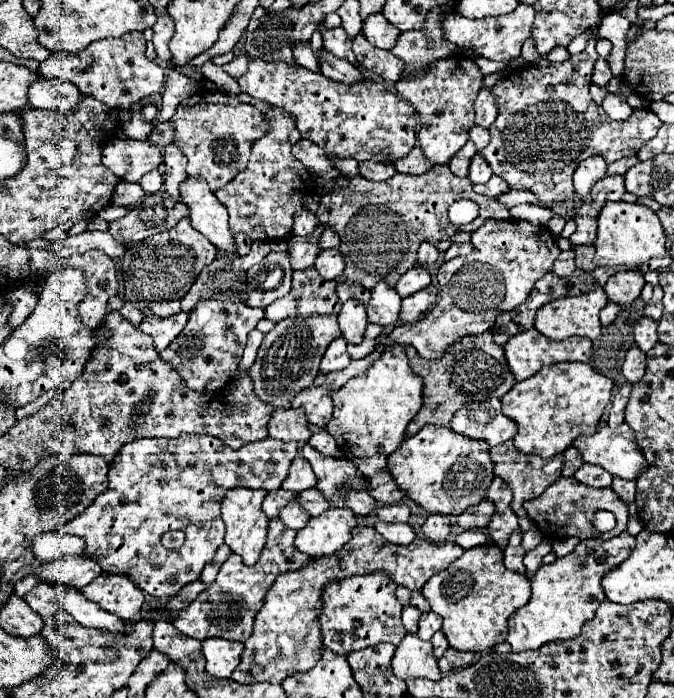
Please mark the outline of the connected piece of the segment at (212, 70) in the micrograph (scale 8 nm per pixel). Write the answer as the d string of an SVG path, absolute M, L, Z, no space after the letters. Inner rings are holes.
M206 60L202 66L202 76L206 76L208 80L212 80L220 90L228 92L228 94L240 94L240 88L236 84L234 78L230 78L220 66L216 66L212 60Z

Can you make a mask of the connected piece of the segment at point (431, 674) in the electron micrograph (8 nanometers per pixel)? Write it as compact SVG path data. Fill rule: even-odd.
M406 634L404 640L398 644L392 658L392 672L400 680L408 680L408 678L440 680L442 678L432 642L420 640L416 634Z

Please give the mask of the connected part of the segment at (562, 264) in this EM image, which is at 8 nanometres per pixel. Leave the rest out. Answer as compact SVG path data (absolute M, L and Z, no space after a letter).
M574 250L562 252L562 254L560 254L560 258L556 260L556 264L554 264L552 272L554 272L556 276L560 276L560 278L566 278L566 276L570 276L570 274L576 270L574 256L576 256L576 254L574 254Z

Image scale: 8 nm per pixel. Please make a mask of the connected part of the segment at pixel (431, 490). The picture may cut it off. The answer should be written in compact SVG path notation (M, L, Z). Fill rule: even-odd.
M424 426L414 436L404 438L388 456L388 470L396 484L424 510L454 516L484 500L494 478L488 442L468 438L446 426Z

